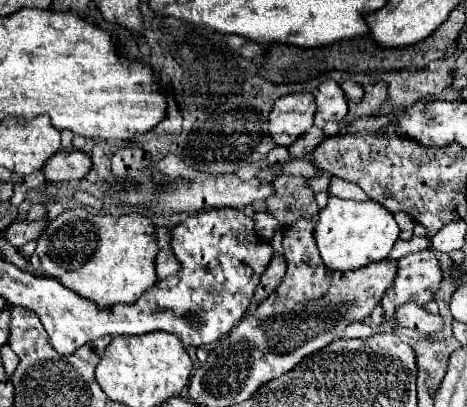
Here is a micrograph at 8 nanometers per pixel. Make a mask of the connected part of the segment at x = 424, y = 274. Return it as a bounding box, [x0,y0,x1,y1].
[382,250,444,330]

